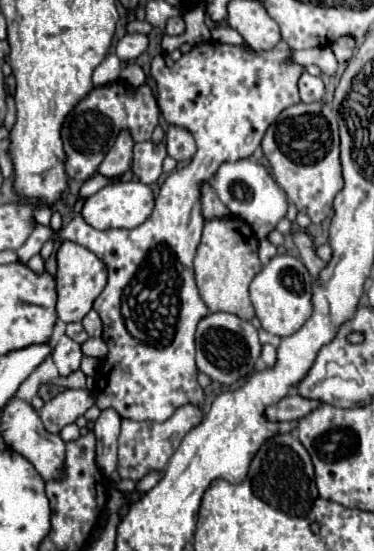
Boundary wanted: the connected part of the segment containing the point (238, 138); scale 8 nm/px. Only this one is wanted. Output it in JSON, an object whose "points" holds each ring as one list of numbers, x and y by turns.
{"points":[[282,40,272,50,266,52,250,52,246,46,230,46,218,42,204,42,202,46,194,46,188,54,184,54,172,68,166,66,164,58,158,54,152,60,152,78,158,88,158,106,166,122,186,128,198,146,192,162,180,170,174,170,160,188,156,198,154,212,150,218,132,230,94,230,88,226,78,214,68,226,64,226,58,234,50,226,36,224,30,238,16,250,20,262,28,262,46,240,54,240,60,236,62,240,76,242,92,250,108,268,108,284,102,294,94,302,94,310,102,318,104,332,102,338,108,346,108,356,104,358,96,384,96,406,100,410,114,408,122,418,132,420,168,420,176,408,194,404,198,408,204,406,204,390,198,384,198,368,194,362,196,344,194,334,196,326,202,318,208,316,208,308,202,302,196,280,194,280,194,254,200,244,200,234,204,226,204,218,198,202,198,186,204,180,210,180,222,162,234,162,248,158,258,146,266,132,266,128,278,118,278,114,300,102,298,96,298,80,306,72,304,66,292,62,292,48]]}

